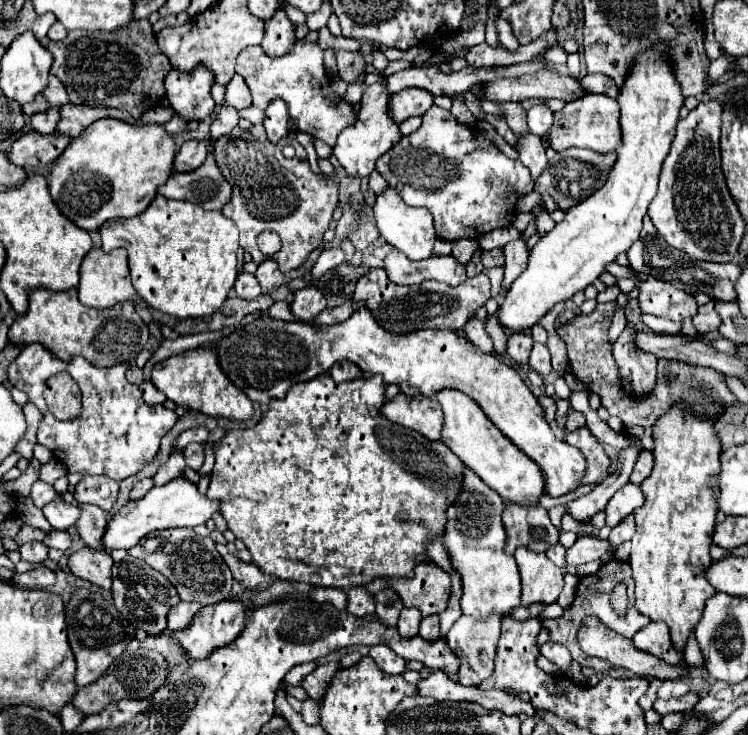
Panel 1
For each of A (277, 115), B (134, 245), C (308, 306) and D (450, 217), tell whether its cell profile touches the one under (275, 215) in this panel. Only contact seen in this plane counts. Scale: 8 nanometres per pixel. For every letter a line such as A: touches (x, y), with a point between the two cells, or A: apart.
A: touches (268, 137)
B: touches (234, 224)
C: apart
D: apart

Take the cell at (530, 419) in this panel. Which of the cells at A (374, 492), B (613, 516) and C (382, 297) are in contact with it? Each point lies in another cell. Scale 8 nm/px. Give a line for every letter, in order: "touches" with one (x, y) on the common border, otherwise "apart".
A: touches (294, 385)
B: apart
C: touches (399, 333)

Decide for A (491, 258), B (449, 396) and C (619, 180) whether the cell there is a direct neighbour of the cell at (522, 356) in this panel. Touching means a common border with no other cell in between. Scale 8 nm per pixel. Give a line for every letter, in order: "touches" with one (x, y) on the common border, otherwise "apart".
A: apart
B: apart
C: touches (515, 332)

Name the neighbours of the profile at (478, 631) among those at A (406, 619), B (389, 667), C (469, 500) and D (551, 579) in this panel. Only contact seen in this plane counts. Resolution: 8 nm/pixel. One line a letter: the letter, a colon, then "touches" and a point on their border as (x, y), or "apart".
A: apart
B: apart
C: touches (482, 618)
D: apart

